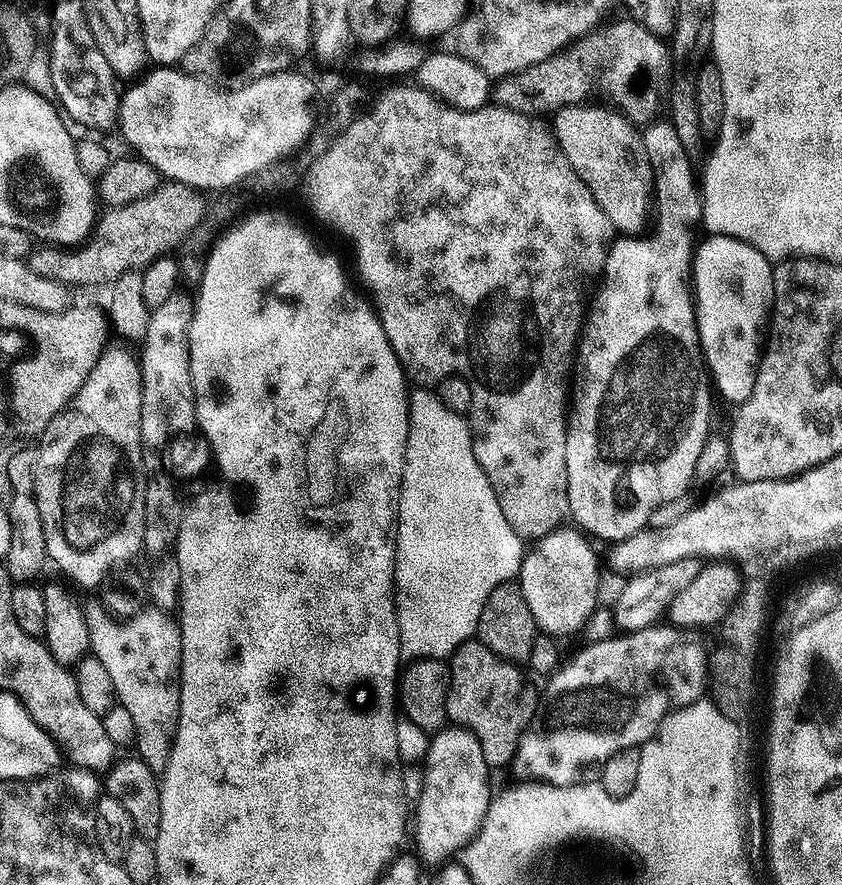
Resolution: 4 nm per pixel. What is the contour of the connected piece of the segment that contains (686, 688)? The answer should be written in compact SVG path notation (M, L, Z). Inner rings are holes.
M653 626L650 628L643 628L637 632L630 632L627 634L616 634L613 640L596 640L593 644L588 644L581 650L577 656L572 656L563 661L560 667L547 677L548 684L542 688L542 695L539 697L536 713L532 715L532 720L528 724L527 730L520 735L520 745L516 751L516 758L514 761L514 768L520 772L525 772L525 777L531 778L536 782L543 782L546 784L557 784L558 786L570 786L571 784L582 784L589 779L588 771L595 769L597 766L603 764L606 758L610 758L610 754L614 754L618 750L626 750L627 748L635 748L644 745L652 735L656 733L656 729L663 722L665 716L673 709L678 709L694 703L701 699L706 692L706 679L709 677L708 656L704 654L704 644L699 640L697 633L692 630L685 630L675 626Z

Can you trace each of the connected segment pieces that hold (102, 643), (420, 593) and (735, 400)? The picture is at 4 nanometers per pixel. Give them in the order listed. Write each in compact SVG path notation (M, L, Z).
M155 606L136 612L125 624L115 624L102 609L87 613L88 647L91 655L106 666L110 682L114 682L118 704L126 708L134 720L135 755L158 774L168 764L172 739L176 736L176 723L180 717L180 663L182 638L175 615Z
M424 386L409 395L408 413L410 430L400 499L396 502L395 593L400 650L408 658L448 658L458 645L476 636L478 618L490 590L519 577L526 544L506 522L506 514L498 506L498 494L478 466L478 458L474 458L471 423Z
M712 234L695 245L690 265L690 291L694 297L696 334L700 342L700 355L706 365L711 387L731 406L739 406L750 394L756 377L756 365L762 351L762 333L770 312L772 298L773 265L754 246L733 236Z

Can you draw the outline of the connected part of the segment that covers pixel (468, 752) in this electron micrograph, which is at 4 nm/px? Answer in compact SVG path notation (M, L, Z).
M445 726L429 739L428 753L422 757L422 779L420 794L415 797L416 804L416 848L421 857L433 856L440 859L444 852L463 847L471 842L473 836L480 831L488 808L492 805L493 789L488 789L490 769L486 758L482 758L482 748L470 730L459 726Z

